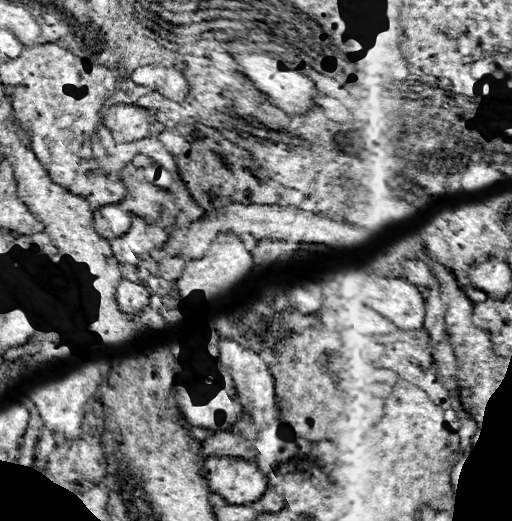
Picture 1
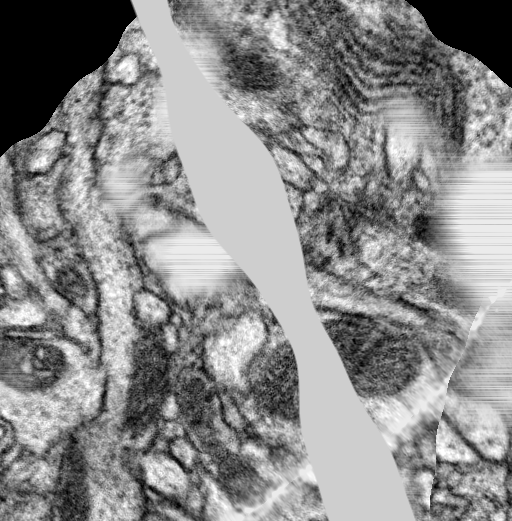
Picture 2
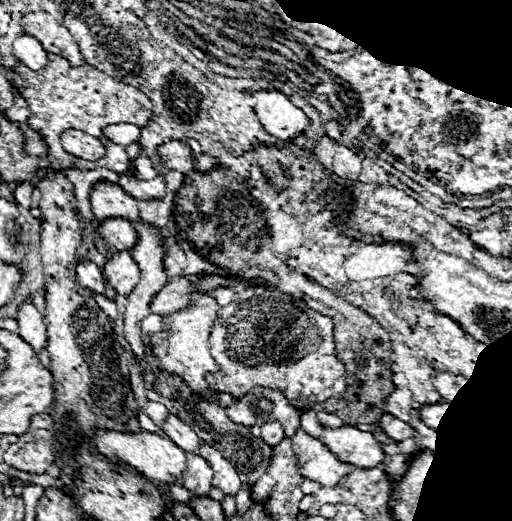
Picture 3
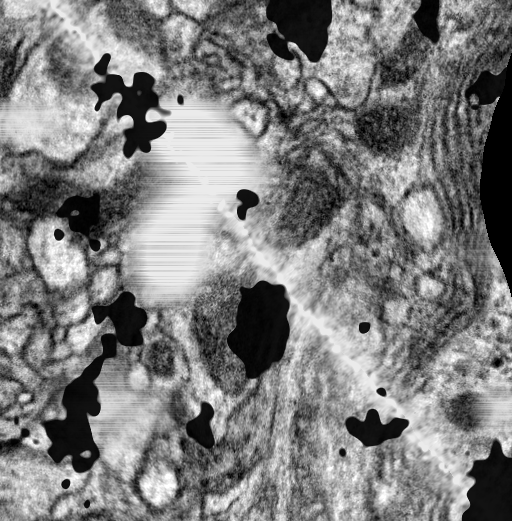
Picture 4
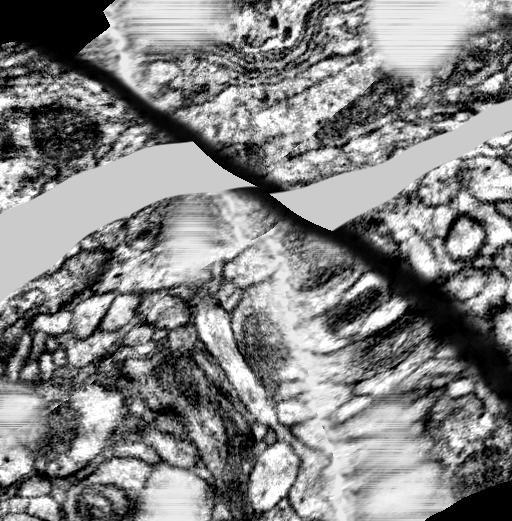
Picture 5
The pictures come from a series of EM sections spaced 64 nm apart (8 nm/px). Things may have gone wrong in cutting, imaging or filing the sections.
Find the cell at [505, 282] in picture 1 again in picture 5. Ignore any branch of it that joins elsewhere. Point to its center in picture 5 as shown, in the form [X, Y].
[464, 236]

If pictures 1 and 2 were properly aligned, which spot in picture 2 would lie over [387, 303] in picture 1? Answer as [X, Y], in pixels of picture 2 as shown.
[474, 430]

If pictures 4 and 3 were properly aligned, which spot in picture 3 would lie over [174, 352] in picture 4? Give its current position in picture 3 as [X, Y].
[263, 390]

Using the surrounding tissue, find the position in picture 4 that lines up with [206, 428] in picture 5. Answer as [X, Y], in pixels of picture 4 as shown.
[121, 174]

